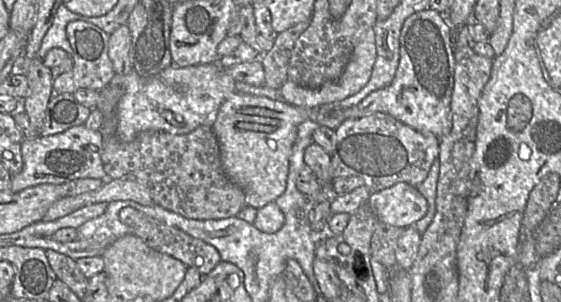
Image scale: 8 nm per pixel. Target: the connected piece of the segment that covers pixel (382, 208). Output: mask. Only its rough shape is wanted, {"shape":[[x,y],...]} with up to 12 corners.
{"shape":[[408,183],[372,193],[383,224],[414,226],[428,211]]}

